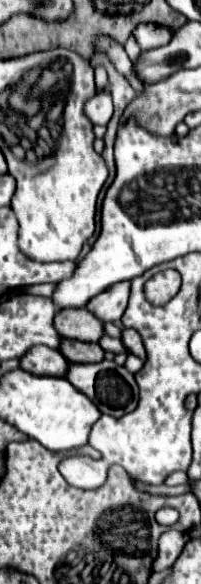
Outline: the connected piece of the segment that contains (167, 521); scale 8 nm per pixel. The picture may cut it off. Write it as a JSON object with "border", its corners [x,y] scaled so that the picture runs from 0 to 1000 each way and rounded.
{"border":[[[811,868],[811,872],[781,875],[771,885],[801,899],[871,899],[891,892],[891,875],[861,872],[861,868]]]}

